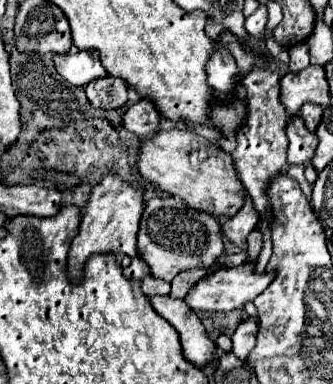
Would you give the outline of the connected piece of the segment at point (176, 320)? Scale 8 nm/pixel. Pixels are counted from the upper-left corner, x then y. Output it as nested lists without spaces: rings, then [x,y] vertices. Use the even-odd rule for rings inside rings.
[[[154,295],[152,307],[178,331],[184,357],[190,363],[206,365],[212,361],[216,345],[208,339],[204,325],[200,323],[198,315],[184,303],[184,299],[174,299],[170,295]]]

